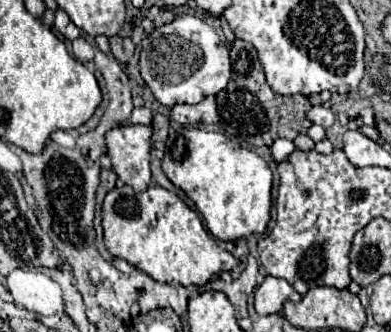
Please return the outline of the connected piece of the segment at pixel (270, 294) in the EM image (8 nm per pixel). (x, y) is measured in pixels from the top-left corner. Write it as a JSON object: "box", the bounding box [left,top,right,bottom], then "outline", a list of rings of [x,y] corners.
{"box":[255,275,301,315],"outline":[[[267,275],[265,281],[259,285],[259,289],[255,291],[255,309],[257,309],[257,313],[259,315],[281,313],[285,301],[299,303],[301,295],[285,279]]]}

